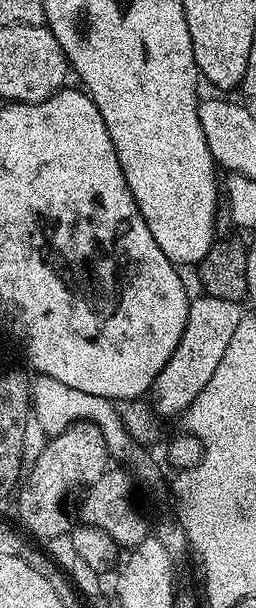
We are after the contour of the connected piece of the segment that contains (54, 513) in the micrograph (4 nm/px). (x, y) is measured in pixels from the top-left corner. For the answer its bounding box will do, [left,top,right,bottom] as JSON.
[18,420,109,540]

